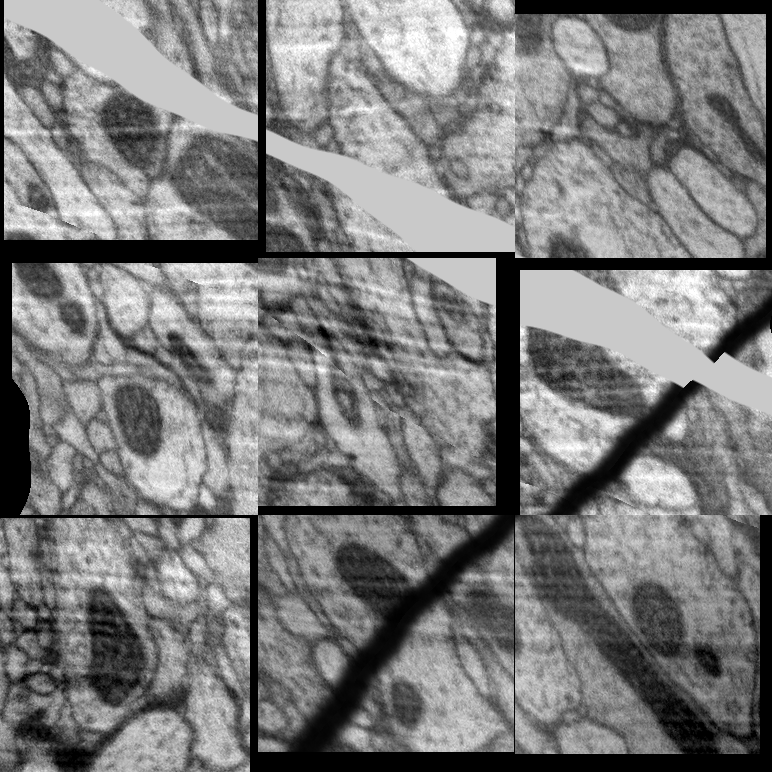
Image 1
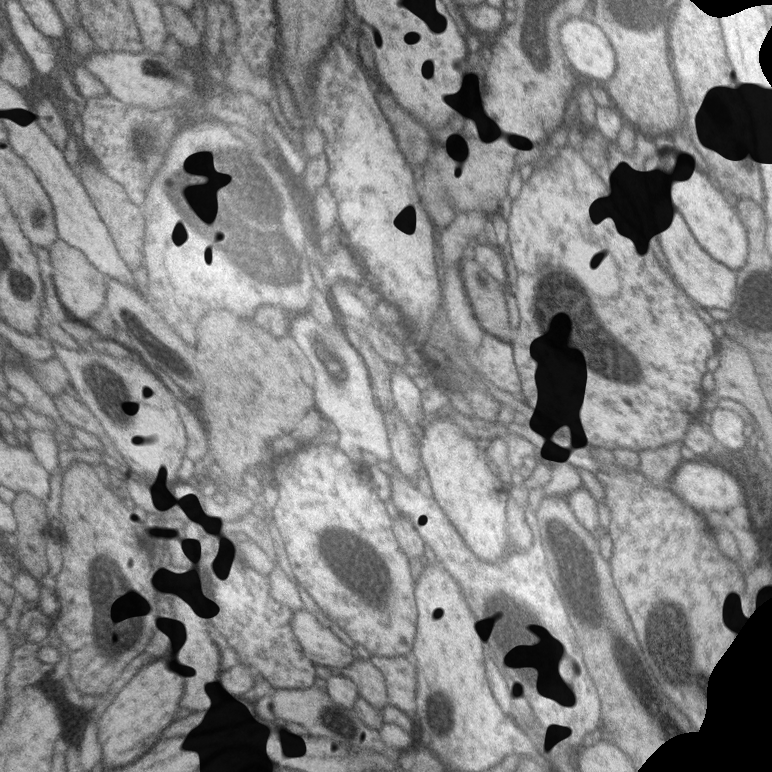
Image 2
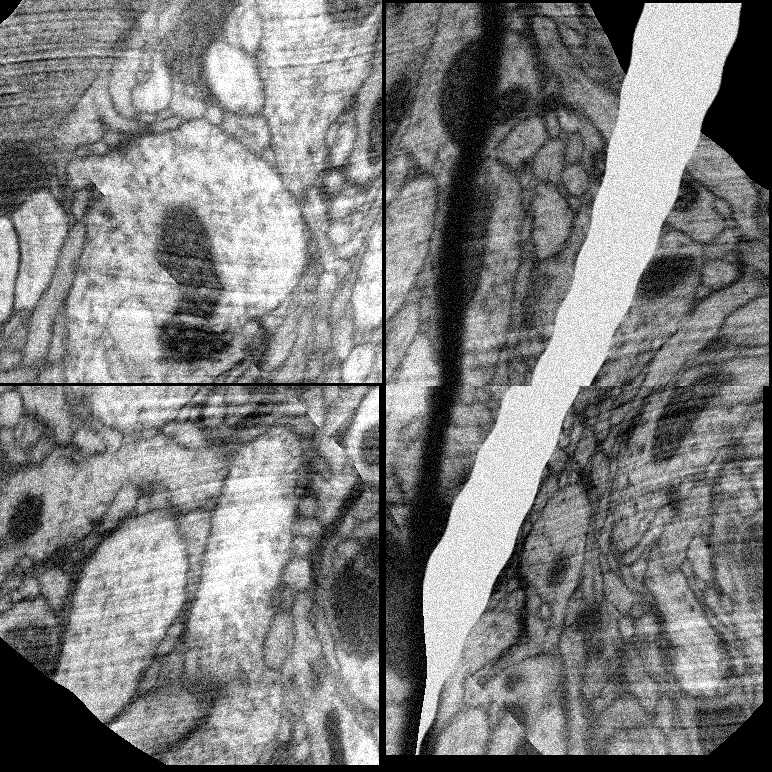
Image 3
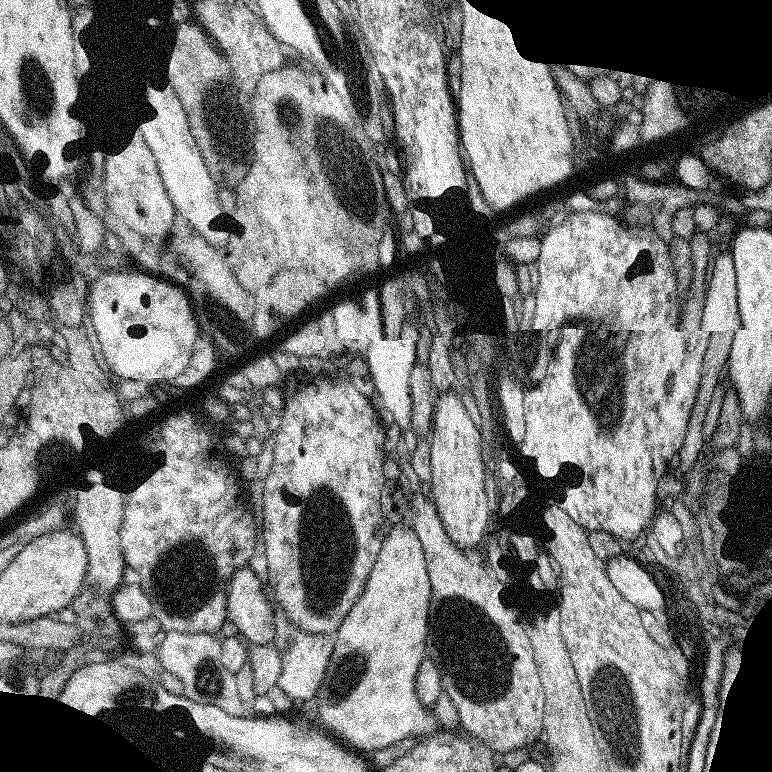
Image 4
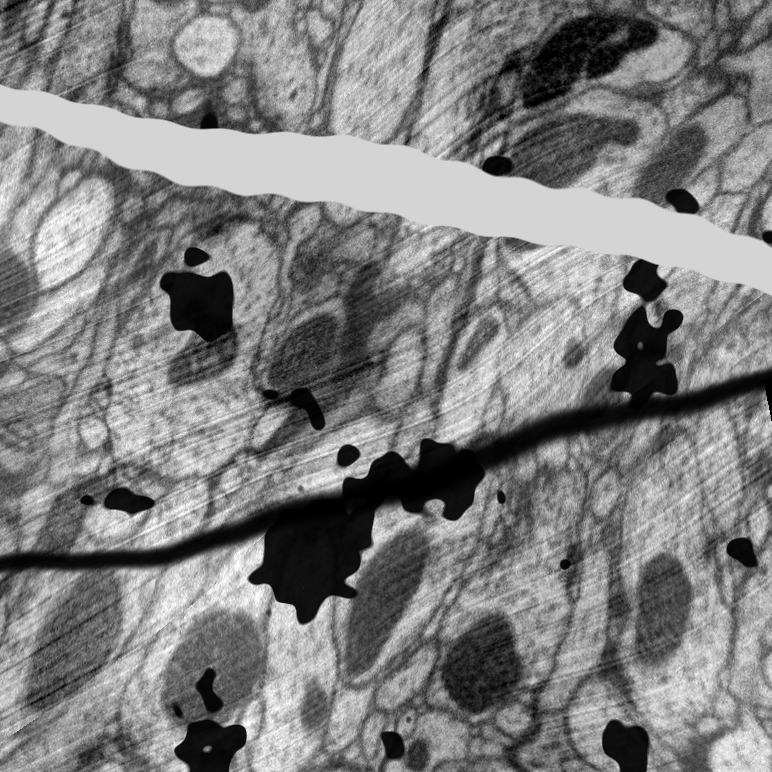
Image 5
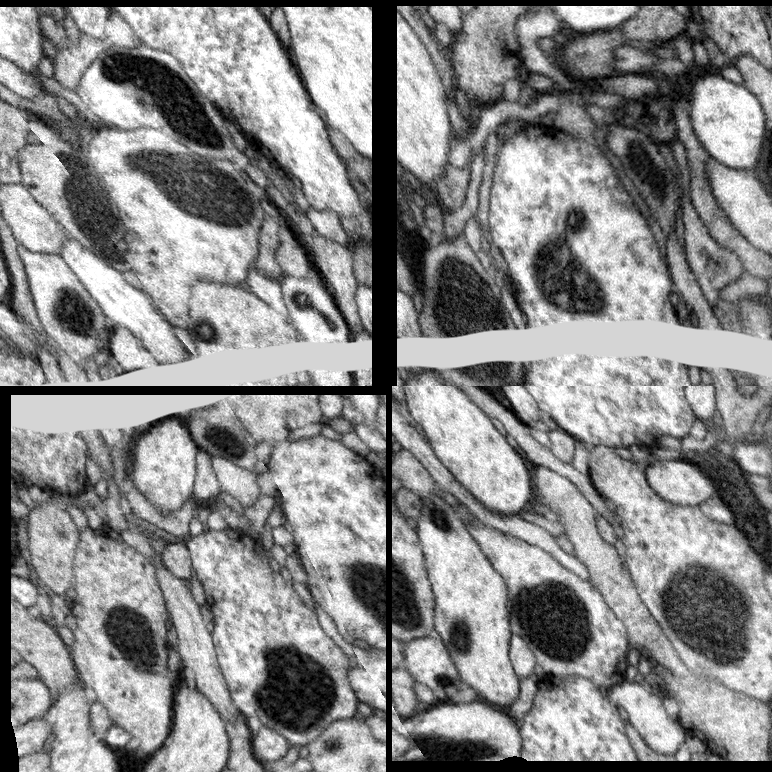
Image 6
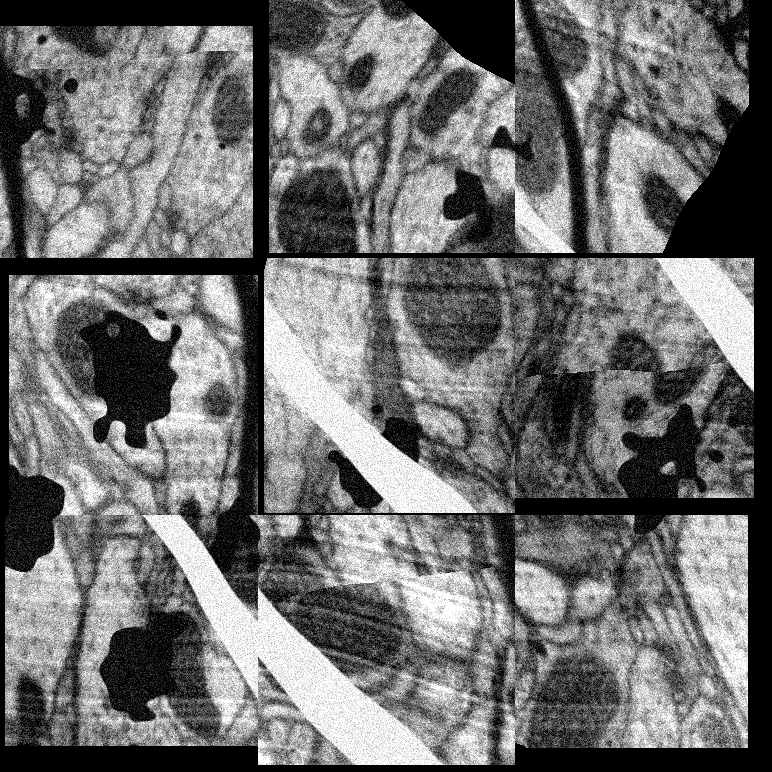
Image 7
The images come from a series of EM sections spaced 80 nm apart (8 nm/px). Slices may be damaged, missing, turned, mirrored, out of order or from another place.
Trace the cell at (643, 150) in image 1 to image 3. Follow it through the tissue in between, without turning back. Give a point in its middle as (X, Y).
(38, 342)

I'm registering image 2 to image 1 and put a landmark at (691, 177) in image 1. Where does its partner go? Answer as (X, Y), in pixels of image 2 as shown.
(685, 198)

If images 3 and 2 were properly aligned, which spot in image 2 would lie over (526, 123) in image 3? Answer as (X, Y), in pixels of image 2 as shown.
(417, 700)

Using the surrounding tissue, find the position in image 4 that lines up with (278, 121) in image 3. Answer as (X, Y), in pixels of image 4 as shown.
(595, 563)

